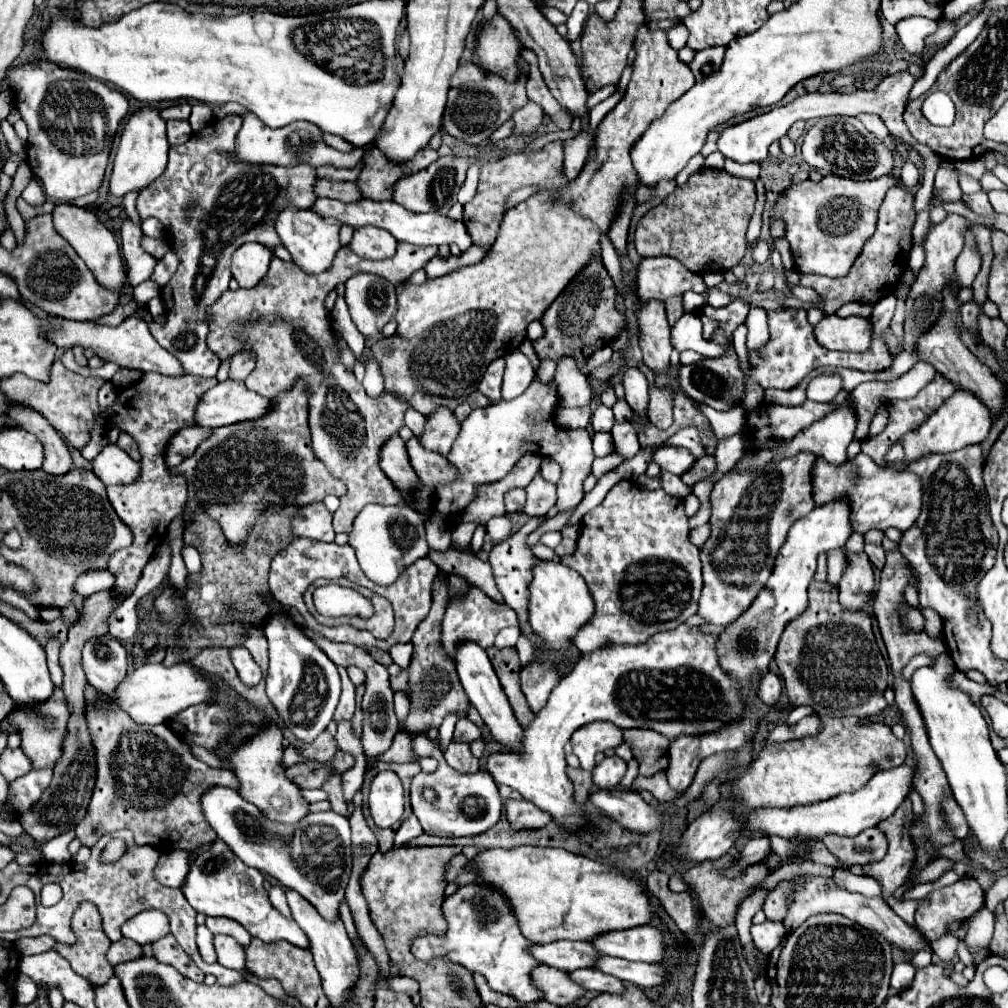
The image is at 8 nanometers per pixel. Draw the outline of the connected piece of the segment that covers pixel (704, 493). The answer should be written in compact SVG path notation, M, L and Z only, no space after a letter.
M707 478L703 482L697 482L697 486L693 486L693 494L701 500L701 502L707 502L709 500L709 494L713 490L713 480Z

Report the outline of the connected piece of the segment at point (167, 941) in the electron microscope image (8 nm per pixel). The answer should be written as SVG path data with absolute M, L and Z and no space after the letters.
M173 934L157 940L153 944L155 950L155 958L163 964L171 964L177 972L181 972L183 976L195 980L195 982L203 982L203 972L193 964L193 960L185 954L185 950L177 944L177 940L173 938Z

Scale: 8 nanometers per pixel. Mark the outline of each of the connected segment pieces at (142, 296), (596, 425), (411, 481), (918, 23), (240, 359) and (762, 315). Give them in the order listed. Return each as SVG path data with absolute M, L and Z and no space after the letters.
M145 280L143 284L135 286L133 288L133 298L139 302L139 304L147 304L151 298L157 298L161 294L161 288L153 282L153 280Z
M599 404L591 416L591 430L593 432L609 432L613 428L613 424L615 424L613 412L607 406Z
M391 436L391 440L387 440L383 446L383 452L379 454L379 466L401 490L411 490L419 482L415 470L409 464L405 442L399 436Z
M911 16L911 18L895 24L895 30L897 30L897 36L899 36L901 44L907 48L909 54L923 56L923 52L925 52L925 42L923 40L925 40L925 36L935 32L935 20Z
M243 350L237 352L231 360L231 372L229 378L237 378L237 380L245 380L255 368L255 352L251 350Z
M751 308L747 320L747 352L757 352L765 346L769 340L769 328L767 328L767 312L763 308Z

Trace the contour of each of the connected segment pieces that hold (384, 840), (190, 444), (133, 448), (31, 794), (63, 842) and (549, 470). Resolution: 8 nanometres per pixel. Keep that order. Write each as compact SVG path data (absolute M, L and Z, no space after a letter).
M363 810L363 814L365 814L365 818L369 820L371 830L375 832L375 836L377 836L377 840L379 840L379 850L381 850L381 852L391 850L391 848L393 848L393 834L395 834L395 828L381 830L381 828L377 828L377 826L373 824L373 820L371 820L371 816L369 816L369 810Z
M183 428L181 432L177 432L165 450L167 464L171 468L179 466L187 456L191 456L191 452L199 448L203 440L207 440L207 436L211 436L211 432L211 428Z
M121 432L121 434L119 434L117 446L119 446L119 448L123 448L127 454L131 454L131 456L137 460L137 444L135 444L135 440L133 440L127 432Z
M31 770L19 780L9 782L9 802L15 812L27 812L27 808L33 808L39 802L39 796L43 796L47 784L51 784L53 770Z
M69 830L69 832L65 832L63 836L57 836L57 838L49 840L49 842L43 846L43 856L45 856L45 860L49 860L49 862L59 862L59 864L71 860L71 856L67 856L67 844L69 844L73 838L75 838L75 832Z
M543 458L543 462L541 462L541 476L555 484L559 480L559 476L561 476L561 468L551 458Z

